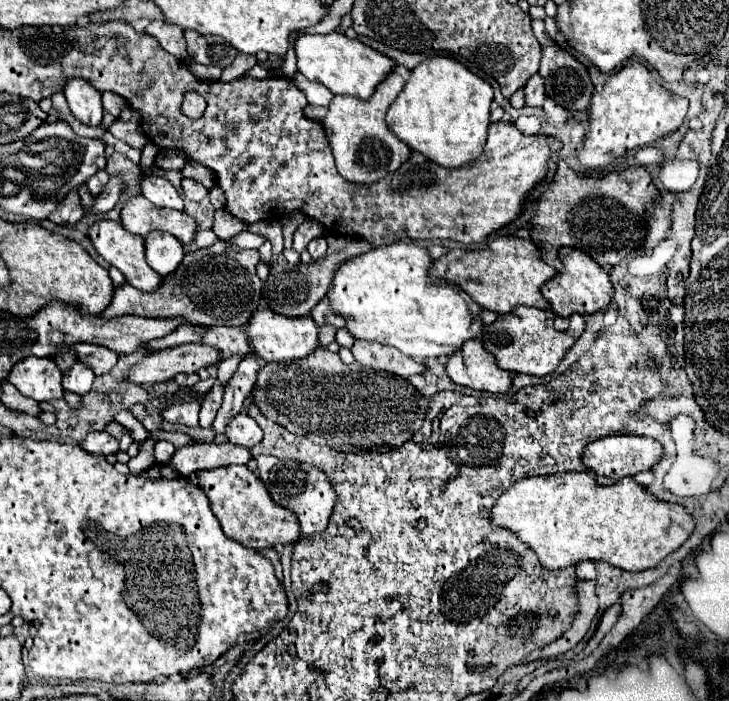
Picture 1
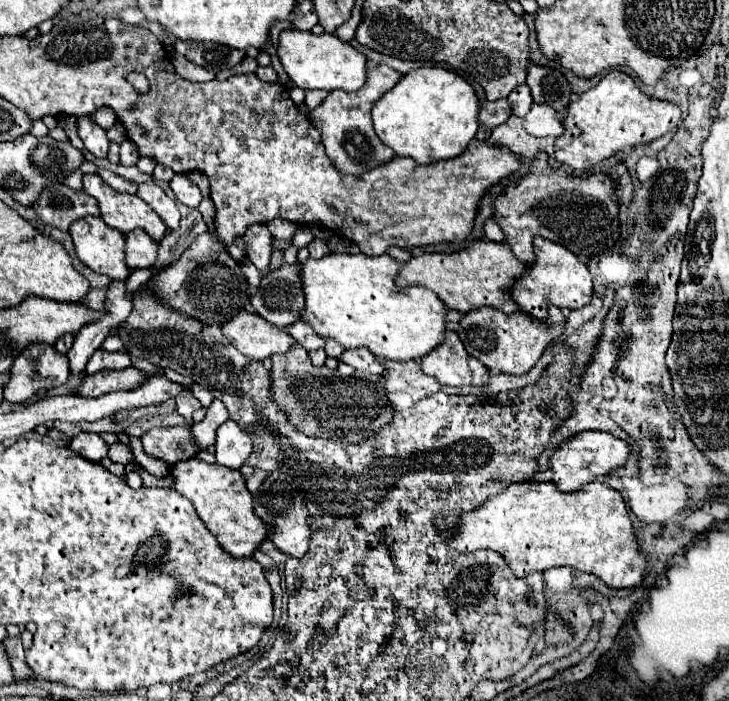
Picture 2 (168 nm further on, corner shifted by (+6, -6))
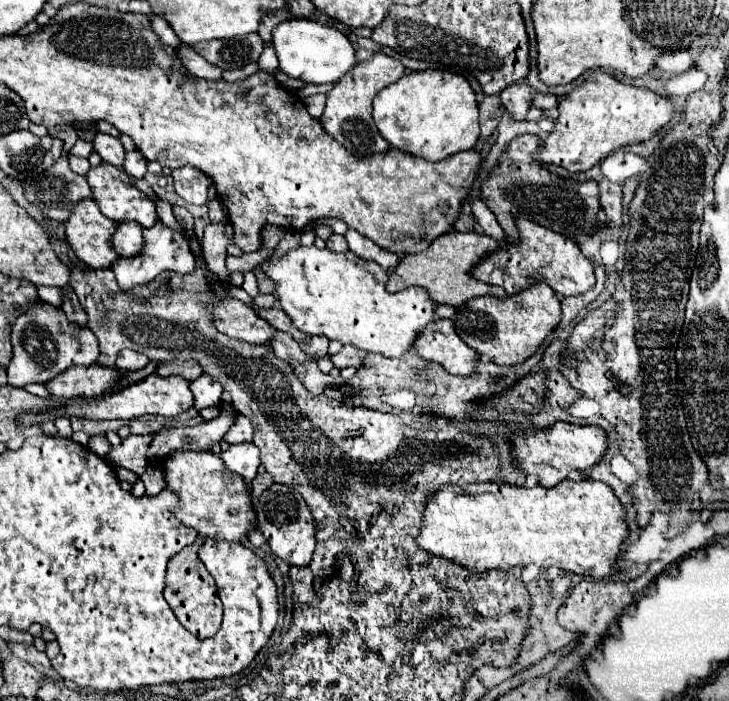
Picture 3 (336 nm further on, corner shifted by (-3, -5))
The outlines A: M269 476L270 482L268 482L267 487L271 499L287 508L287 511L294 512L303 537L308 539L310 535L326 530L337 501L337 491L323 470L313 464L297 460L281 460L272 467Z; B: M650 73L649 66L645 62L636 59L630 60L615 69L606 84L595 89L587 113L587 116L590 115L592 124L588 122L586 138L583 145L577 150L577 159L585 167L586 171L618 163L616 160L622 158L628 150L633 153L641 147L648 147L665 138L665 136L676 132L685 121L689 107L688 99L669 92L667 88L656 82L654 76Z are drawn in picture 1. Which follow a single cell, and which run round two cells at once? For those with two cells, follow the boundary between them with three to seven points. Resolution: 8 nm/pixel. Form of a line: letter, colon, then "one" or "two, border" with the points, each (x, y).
A: one
B: one

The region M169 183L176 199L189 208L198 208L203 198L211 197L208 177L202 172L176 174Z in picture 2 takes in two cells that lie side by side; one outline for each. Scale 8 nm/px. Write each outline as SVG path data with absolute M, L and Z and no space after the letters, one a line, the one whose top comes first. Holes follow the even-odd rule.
M197 171L189 172L187 173L187 175L188 178L190 178L192 182L195 182L198 188L200 188L203 198L211 197L210 183L206 175L202 174L202 172L197 172Z
M187 173L176 174L169 183L174 196L179 202L189 206L189 208L198 208L203 197L200 188L188 178Z

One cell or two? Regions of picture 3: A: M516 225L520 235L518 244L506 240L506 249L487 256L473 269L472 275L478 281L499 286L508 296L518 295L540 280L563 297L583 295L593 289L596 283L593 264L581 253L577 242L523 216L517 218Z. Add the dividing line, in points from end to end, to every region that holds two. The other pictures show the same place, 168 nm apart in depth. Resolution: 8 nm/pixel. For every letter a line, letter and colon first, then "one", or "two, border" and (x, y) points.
A: one

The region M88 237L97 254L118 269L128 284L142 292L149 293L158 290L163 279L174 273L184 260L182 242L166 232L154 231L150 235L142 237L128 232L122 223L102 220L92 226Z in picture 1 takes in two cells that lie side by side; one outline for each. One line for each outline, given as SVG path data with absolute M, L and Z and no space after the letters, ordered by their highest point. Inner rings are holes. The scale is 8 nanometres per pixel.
M102 220L92 226L88 234L97 254L100 254L108 264L114 266L122 275L128 284L134 286L142 292L155 292L162 285L163 277L158 272L149 268L146 263L144 237L131 234L122 223L112 220Z
M154 231L144 237L146 263L163 279L177 270L184 260L184 248L170 233Z

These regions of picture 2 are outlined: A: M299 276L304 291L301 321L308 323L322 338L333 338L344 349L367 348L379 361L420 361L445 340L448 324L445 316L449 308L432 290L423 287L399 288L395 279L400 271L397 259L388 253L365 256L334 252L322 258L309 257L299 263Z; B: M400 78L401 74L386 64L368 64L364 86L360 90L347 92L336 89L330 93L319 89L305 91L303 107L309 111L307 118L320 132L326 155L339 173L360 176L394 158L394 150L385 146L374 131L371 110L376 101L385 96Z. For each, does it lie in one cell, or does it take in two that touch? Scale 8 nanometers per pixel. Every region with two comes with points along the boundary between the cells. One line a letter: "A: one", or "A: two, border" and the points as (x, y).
A: one
B: two, border (328, 92), (320, 104), (309, 112)

